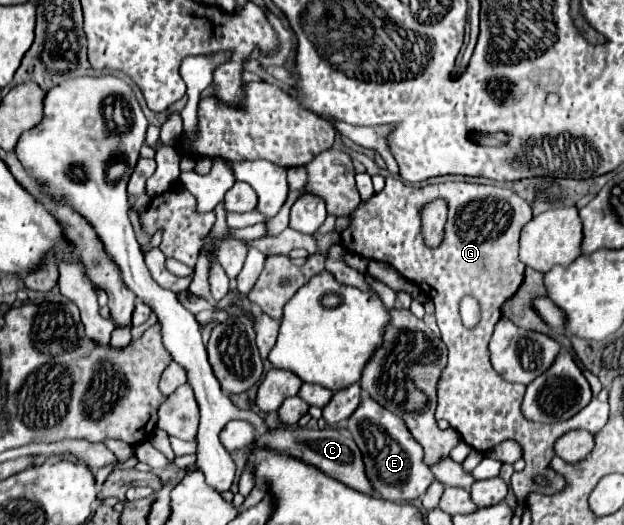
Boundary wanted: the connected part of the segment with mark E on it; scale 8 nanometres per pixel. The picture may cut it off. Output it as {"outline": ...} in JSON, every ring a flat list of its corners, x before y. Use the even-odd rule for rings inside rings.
{"outline":[[370,396,362,398,360,406,348,418,348,432,360,448,366,464,366,474,374,484,374,490,384,500,416,500,432,484,434,474,422,464,422,446,410,436,408,426,390,410,384,410]]}

